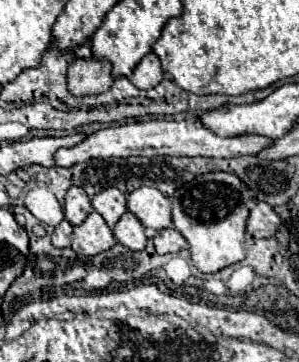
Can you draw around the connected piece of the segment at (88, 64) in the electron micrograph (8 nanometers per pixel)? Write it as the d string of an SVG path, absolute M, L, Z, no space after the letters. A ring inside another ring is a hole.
M73 60L67 70L67 86L73 96L93 96L113 84L111 66L103 60Z

